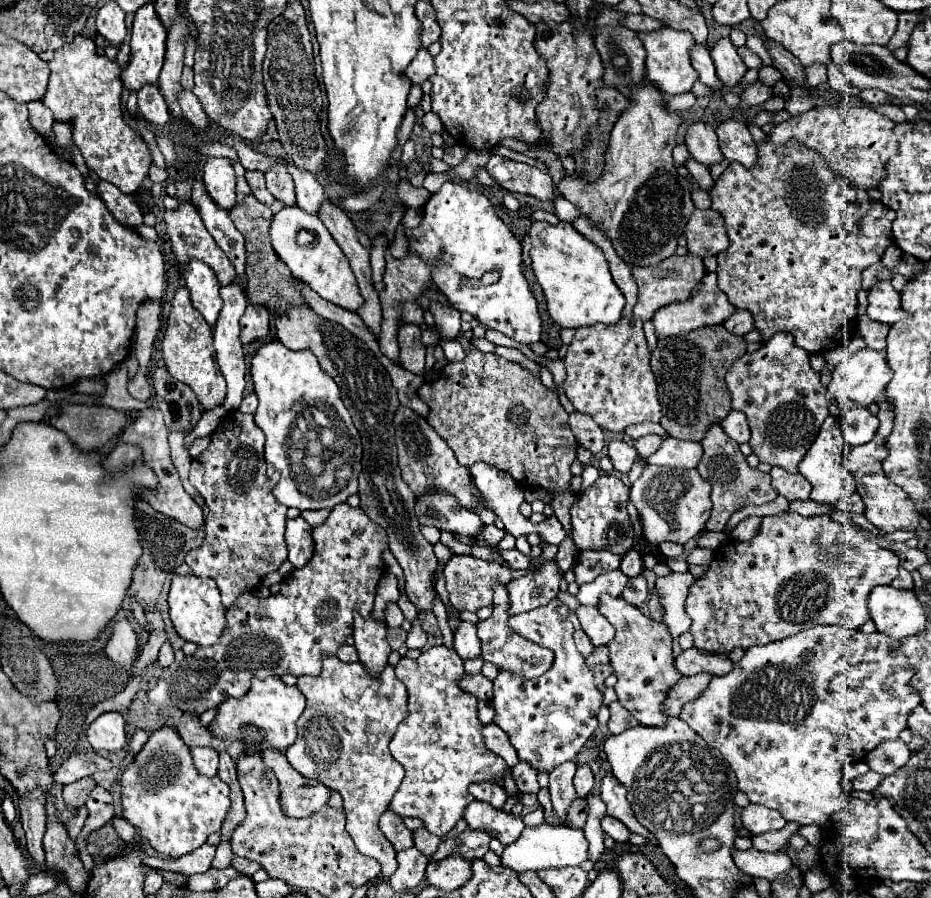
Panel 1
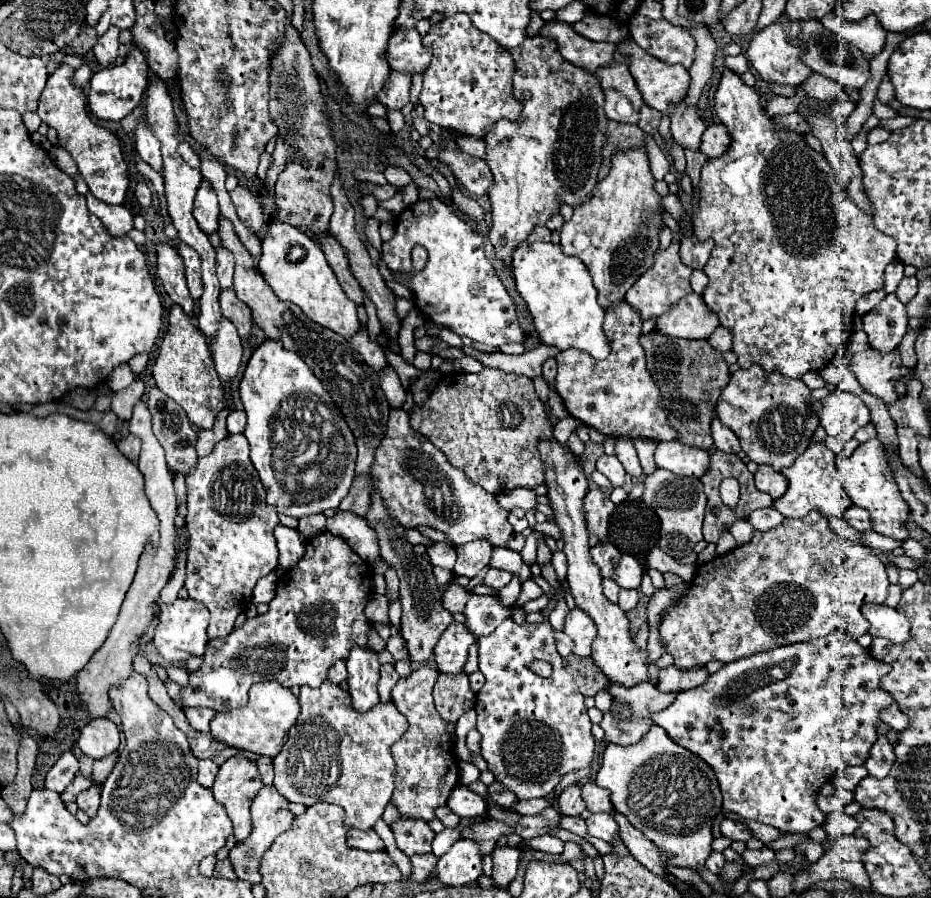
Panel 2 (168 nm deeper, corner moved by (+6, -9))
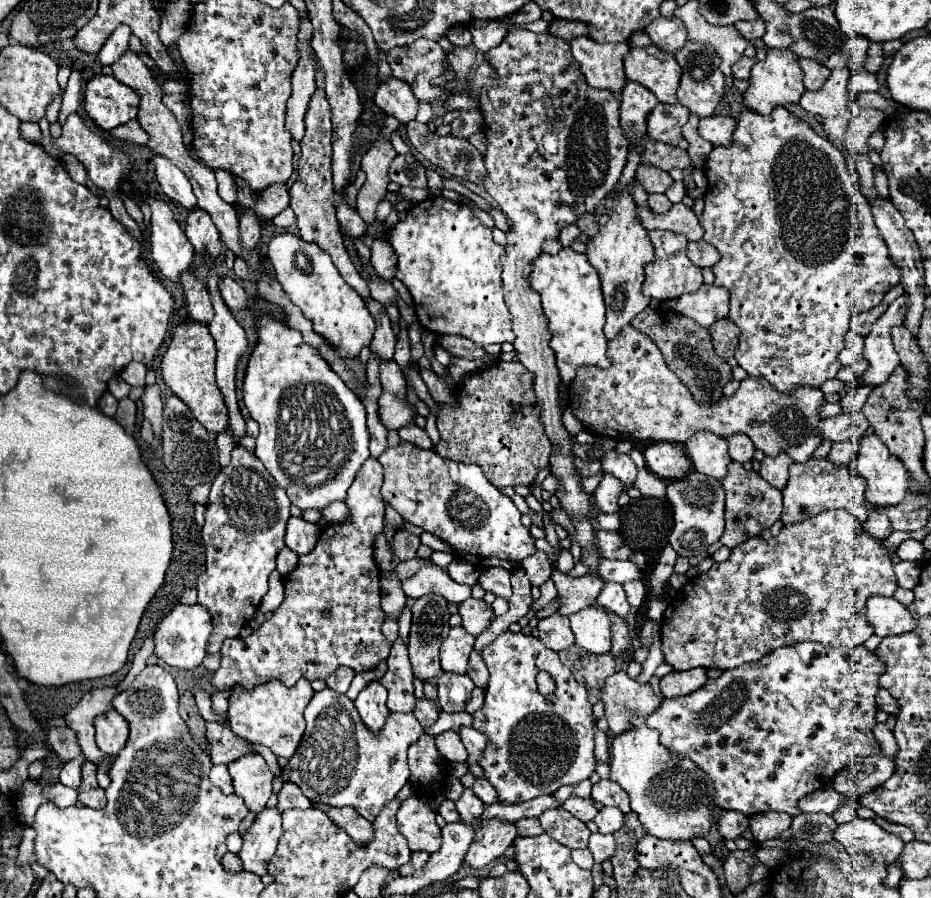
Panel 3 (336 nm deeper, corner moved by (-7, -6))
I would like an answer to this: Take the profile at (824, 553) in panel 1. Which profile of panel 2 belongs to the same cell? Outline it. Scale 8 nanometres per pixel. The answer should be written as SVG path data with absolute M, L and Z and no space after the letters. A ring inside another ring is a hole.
M811 510L805 518L785 518L767 532L757 530L751 542L733 548L725 558L715 556L707 564L701 564L687 592L661 620L659 636L665 652L673 656L673 664L679 670L705 666L711 660L729 664L777 646L809 642L833 630L843 630L847 636L859 638L869 630L869 622L859 612L861 604L883 602L887 588L885 564L867 546L849 540L839 542L839 534L827 526L827 518L819 510Z

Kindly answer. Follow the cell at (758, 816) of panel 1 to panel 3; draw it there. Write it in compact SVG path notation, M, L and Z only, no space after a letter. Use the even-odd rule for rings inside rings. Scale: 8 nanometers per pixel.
M724 811L718 819L718 829L724 839L738 839L748 829L748 817L736 811Z

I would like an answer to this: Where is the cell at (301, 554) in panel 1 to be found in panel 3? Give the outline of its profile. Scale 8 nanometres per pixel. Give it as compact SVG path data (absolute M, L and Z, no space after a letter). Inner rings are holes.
M290 517L286 527L286 547L292 549L296 555L306 555L314 549L318 533L320 529L316 523L308 523L302 517Z

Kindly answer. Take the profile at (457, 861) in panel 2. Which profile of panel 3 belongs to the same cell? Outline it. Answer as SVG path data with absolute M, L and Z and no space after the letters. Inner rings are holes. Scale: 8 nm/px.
M490 819L478 829L474 843L470 845L466 853L464 863L474 869L482 869L494 863L512 845L516 835L518 833L516 833L514 823L502 823L498 819Z

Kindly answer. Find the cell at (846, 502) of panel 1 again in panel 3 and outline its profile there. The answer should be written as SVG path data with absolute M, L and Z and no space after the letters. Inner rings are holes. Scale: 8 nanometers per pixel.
M874 507L868 511L868 519L866 519L866 523L862 523L862 527L876 539L886 539L892 533L892 525L890 525L890 519L886 517L886 513L878 511Z

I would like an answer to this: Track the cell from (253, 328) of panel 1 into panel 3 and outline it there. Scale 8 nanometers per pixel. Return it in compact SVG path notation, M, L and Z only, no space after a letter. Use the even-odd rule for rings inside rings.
M222 277L222 281L220 281L220 291L222 291L222 297L224 297L226 305L230 307L230 311L232 311L234 315L240 313L240 311L246 307L248 295L246 295L244 287L238 285L232 277Z

